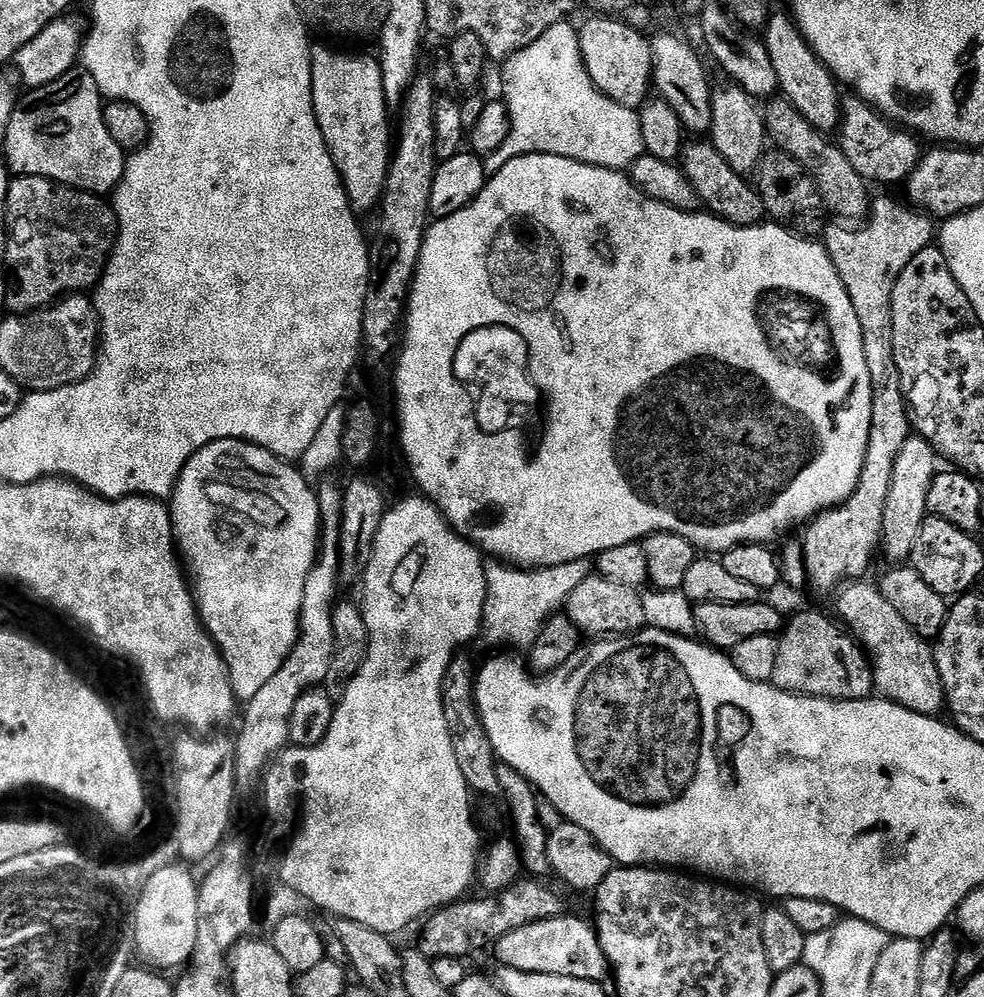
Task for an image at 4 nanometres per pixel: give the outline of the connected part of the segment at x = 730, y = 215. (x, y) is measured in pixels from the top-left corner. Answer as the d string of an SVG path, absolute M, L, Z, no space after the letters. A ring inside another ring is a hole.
M689 143L682 153L682 167L686 178L694 186L701 205L709 213L719 216L727 224L739 224L741 226L758 224L765 219L764 203L759 191L753 185L751 188L744 181L747 179L729 166L726 158L722 158L722 154L718 154L718 150L712 143Z

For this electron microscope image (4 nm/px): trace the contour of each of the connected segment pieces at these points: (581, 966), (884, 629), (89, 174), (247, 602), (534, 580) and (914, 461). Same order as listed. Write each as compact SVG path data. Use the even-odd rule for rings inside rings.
M565 914L546 922L536 922L530 926L522 926L522 930L514 930L506 934L494 946L494 953L500 959L499 963L505 968L533 972L534 974L556 974L562 978L582 978L583 980L603 981L604 975L609 975L608 959L600 945L600 934L591 923L579 920L576 916Z
M849 582L843 585L838 592L840 601L836 608L844 615L843 627L855 637L870 661L875 691L883 699L901 704L912 712L923 716L939 715L946 701L933 647L917 635L894 606L890 606L875 583L864 583Z
M44 98L29 112L17 110L10 122L6 142L2 145L3 159L13 177L41 176L78 188L101 198L115 193L126 175L126 153L114 142L104 121L105 108L56 108Z
M219 440L190 458L170 497L174 543L186 565L201 621L224 657L240 702L252 700L278 673L295 647L304 587L312 575L322 540L317 491L297 467L292 467L289 461L257 444Z
M591 559L575 560L566 562L562 566L550 566L549 568L518 568L509 566L503 562L488 562L484 565L486 582L488 583L488 597L484 607L484 627L482 629L482 640L493 644L496 650L512 650L508 648L531 649L536 639L542 634L544 624L552 616L557 615L567 605L570 594L586 582L588 576L593 575L594 564Z
M919 434L909 436L901 452L897 454L882 518L882 546L892 548L892 553L887 556L889 561L904 562L911 557L914 542L918 542L918 534L924 521L929 519L928 495L938 471L936 460L938 461L936 449Z

